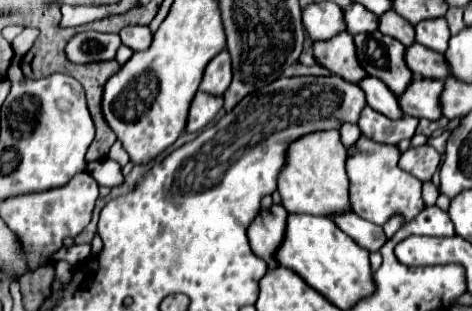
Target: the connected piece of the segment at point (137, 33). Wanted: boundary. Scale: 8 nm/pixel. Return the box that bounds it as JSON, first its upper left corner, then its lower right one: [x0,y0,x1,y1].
[120,26,152,51]

